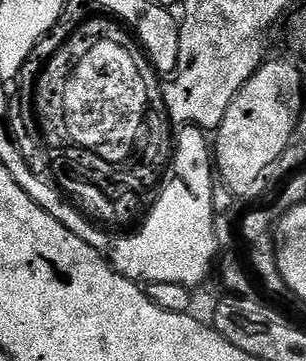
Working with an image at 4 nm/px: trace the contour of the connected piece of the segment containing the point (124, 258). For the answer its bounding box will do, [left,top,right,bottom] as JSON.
[17,125,219,287]

